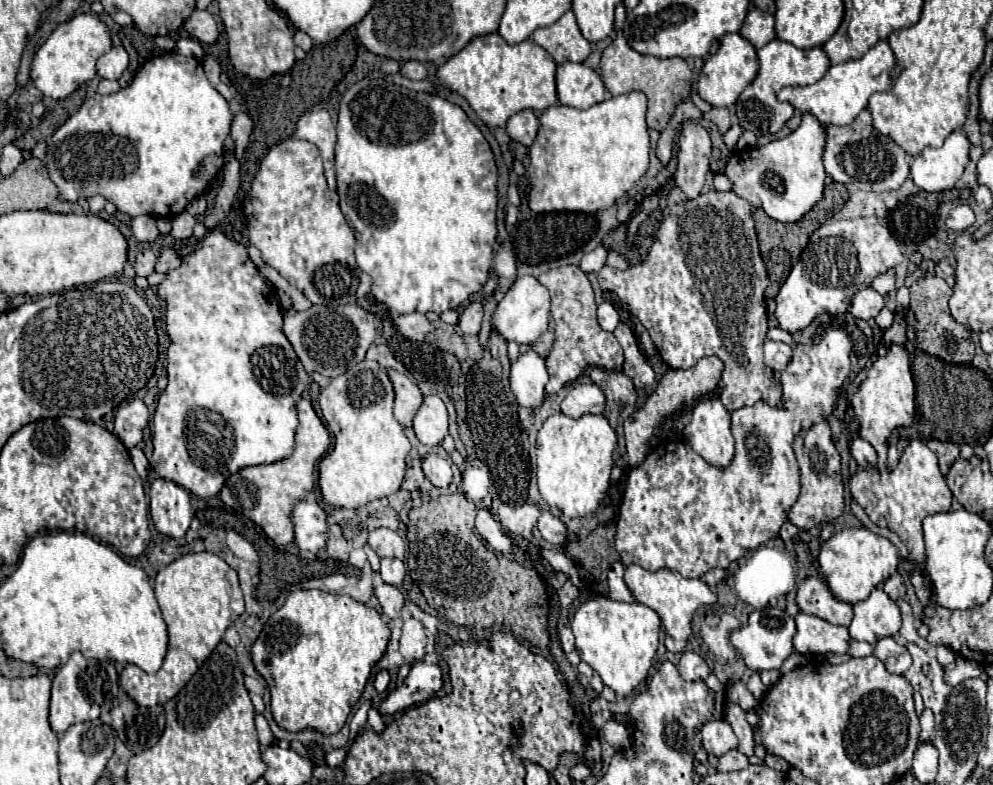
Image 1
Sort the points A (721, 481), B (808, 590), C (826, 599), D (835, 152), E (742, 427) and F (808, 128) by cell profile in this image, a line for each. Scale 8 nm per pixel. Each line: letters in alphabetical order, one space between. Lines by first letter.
A E
B C
D
F

